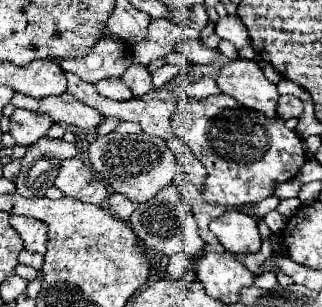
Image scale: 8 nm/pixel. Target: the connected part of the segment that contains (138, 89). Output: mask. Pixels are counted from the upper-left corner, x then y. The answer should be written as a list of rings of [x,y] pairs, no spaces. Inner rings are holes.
[[[140,63],[130,65],[120,79],[130,87],[130,91],[134,95],[144,95],[144,93],[148,93],[152,89],[152,77],[150,77],[148,69],[144,65],[140,65]]]

